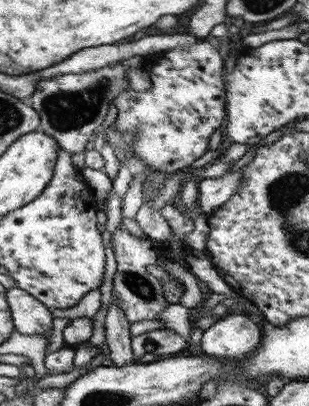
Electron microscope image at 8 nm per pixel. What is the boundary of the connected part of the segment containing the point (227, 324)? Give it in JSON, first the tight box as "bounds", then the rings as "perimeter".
{"bounds":[200,314,261,359],"perimeter":[[[230,314],[203,331],[200,346],[207,355],[239,359],[259,346],[261,336],[258,320],[249,315]]]}

